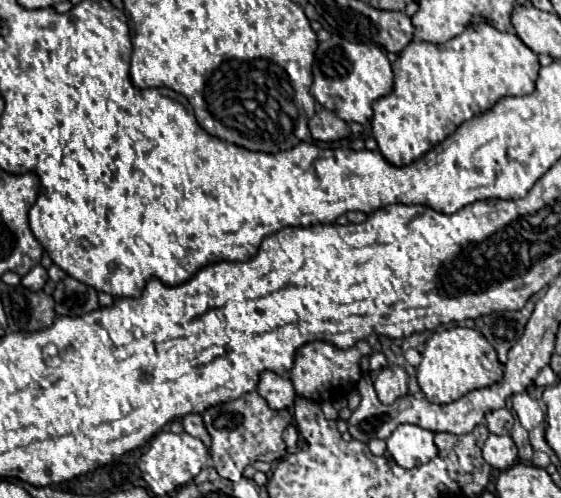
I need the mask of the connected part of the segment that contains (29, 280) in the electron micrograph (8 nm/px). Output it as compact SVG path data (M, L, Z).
M38 264L38 266L34 266L34 268L32 268L24 278L22 278L22 286L28 288L28 290L38 292L38 290L44 288L46 280L48 280L48 274L46 274L46 270Z

